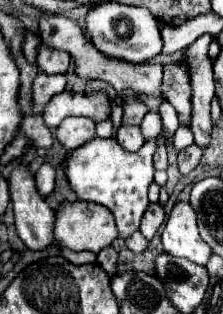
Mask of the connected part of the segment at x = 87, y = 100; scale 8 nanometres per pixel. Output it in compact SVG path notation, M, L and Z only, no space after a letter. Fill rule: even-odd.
M61 92L49 100L49 104L43 110L43 120L51 132L69 116L87 116L93 122L103 122L109 118L111 106L105 94L93 92L93 94L75 94L75 92Z

